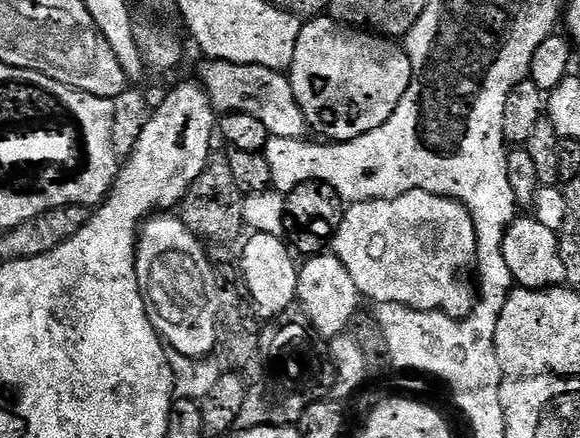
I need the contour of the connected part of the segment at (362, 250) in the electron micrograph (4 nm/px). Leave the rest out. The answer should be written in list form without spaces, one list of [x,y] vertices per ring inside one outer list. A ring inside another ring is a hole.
[[[410,190],[393,200],[364,200],[360,204],[349,203],[344,209],[344,217],[336,231],[336,237],[330,245],[331,255],[340,259],[350,273],[350,278],[354,278],[354,286],[358,286],[361,297],[365,301],[372,300],[373,305],[377,304],[401,304],[414,310],[423,312],[445,312],[447,316],[453,316],[456,320],[461,321],[464,317],[472,313],[474,307],[474,288],[464,281],[464,271],[468,267],[477,263],[476,255],[476,231],[474,222],[466,210],[466,206],[458,200],[451,200],[438,194],[430,194],[426,190]]]

